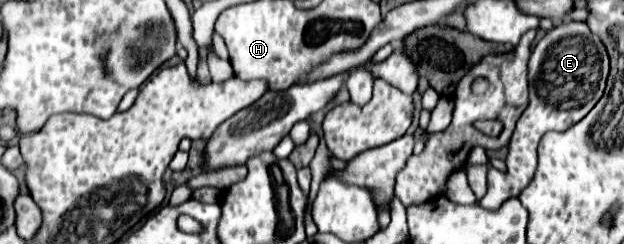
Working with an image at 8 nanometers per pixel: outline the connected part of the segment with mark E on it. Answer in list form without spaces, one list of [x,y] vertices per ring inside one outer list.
[[[570,21],[550,29],[532,49],[528,61],[528,107],[512,133],[512,143],[506,155],[506,173],[488,169],[488,191],[480,201],[486,209],[498,209],[506,199],[518,197],[534,177],[536,147],[544,133],[566,131],[578,123],[602,97],[608,77],[608,53],[600,37],[594,35],[586,23]]]

